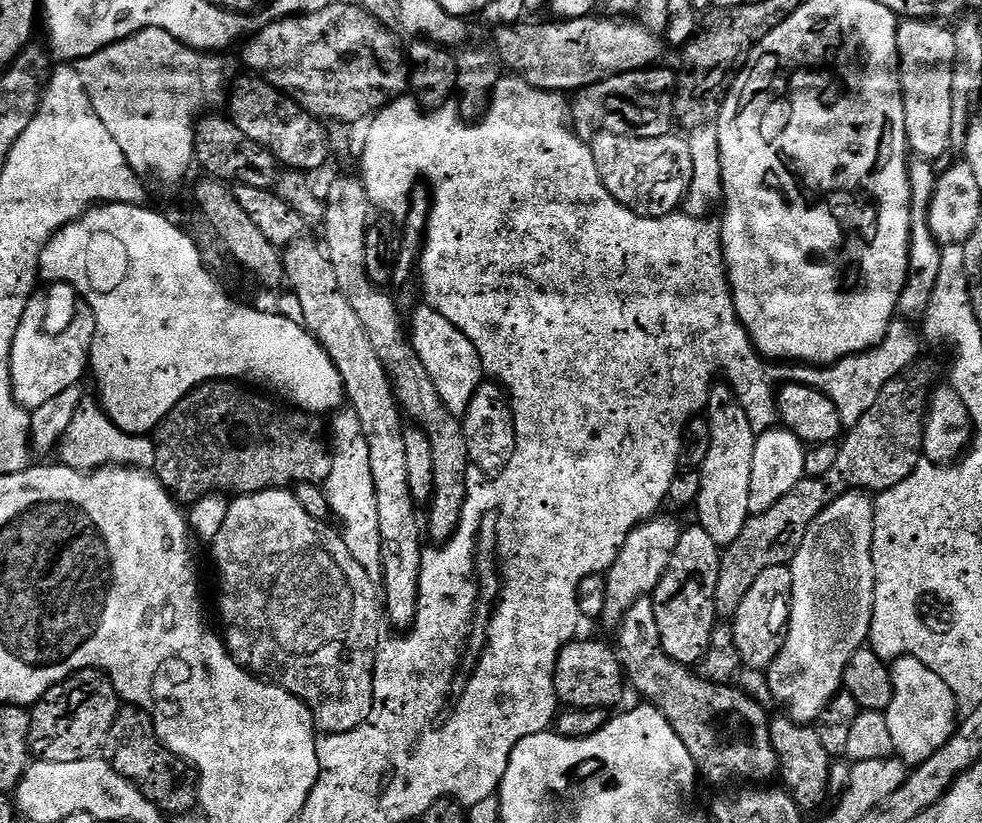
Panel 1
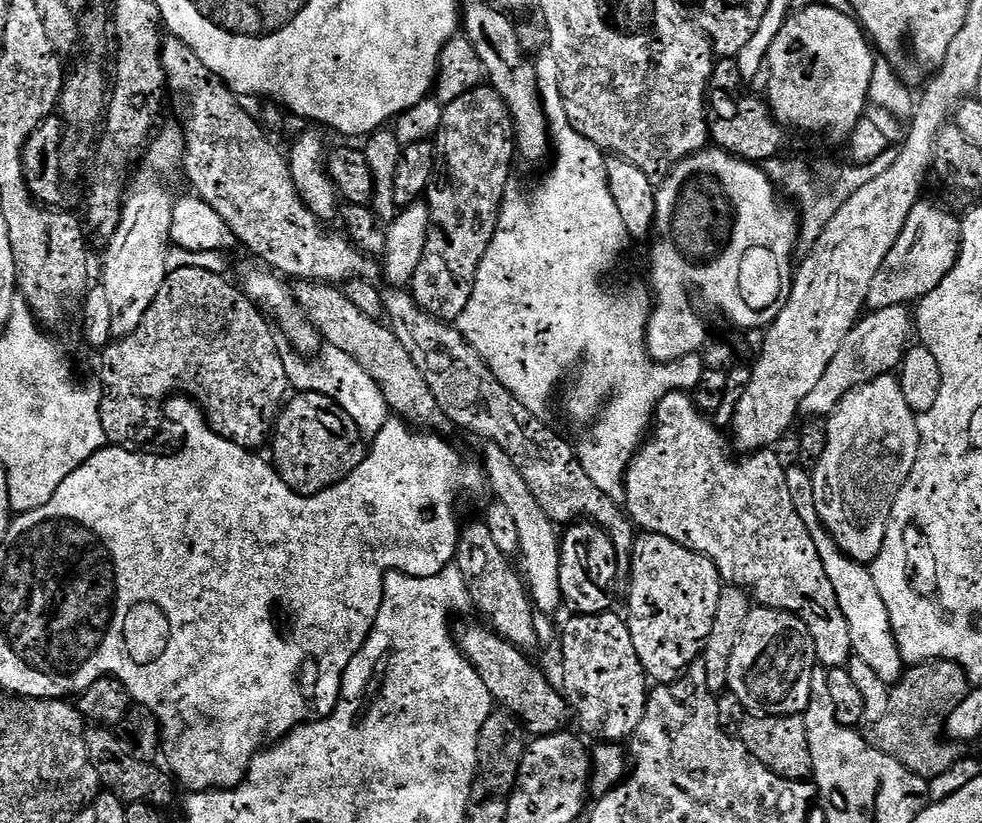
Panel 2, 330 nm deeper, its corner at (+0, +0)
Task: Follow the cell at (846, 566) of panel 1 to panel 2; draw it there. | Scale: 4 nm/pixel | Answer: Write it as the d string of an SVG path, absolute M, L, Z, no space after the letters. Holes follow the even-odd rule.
M885 374L851 388L832 411L828 421L828 441L822 458L815 461L812 481L819 523L827 528L832 541L852 560L868 566L882 550L890 514L904 480L910 478L920 449L920 421L895 375Z

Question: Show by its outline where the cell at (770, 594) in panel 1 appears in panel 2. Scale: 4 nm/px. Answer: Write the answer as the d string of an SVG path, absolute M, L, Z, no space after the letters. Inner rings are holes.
M756 606L746 618L746 626L742 626L742 634L734 646L734 654L730 654L727 691L733 692L746 707L756 708L752 710L763 710L765 713L781 716L803 714L810 702L810 678L816 667L818 661L812 635L800 621L800 617L792 612L783 612L780 608Z

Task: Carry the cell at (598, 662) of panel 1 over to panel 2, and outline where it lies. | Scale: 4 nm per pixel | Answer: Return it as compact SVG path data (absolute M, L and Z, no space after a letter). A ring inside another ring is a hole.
M616 610L595 612L589 616L573 615L573 620L564 624L564 637L560 640L560 652L564 655L564 684L562 691L570 705L571 711L580 719L580 724L600 742L624 742L637 730L638 722L646 714L650 677L645 672L638 654L634 650L632 635L628 629L627 619Z

